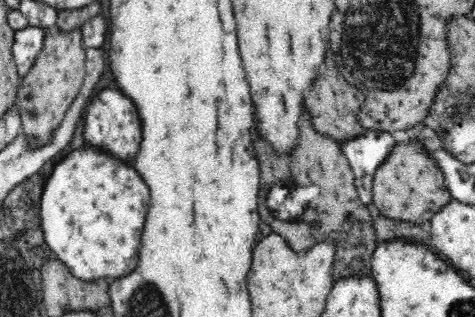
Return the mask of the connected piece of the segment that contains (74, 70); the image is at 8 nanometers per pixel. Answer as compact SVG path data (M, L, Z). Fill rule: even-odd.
M74 28L72 31L59 29L56 33L45 35L42 50L24 79L24 86L17 93L16 101L24 133L33 147L48 143L51 133L61 124L66 110L78 95L86 76L86 48L83 45L81 28Z

